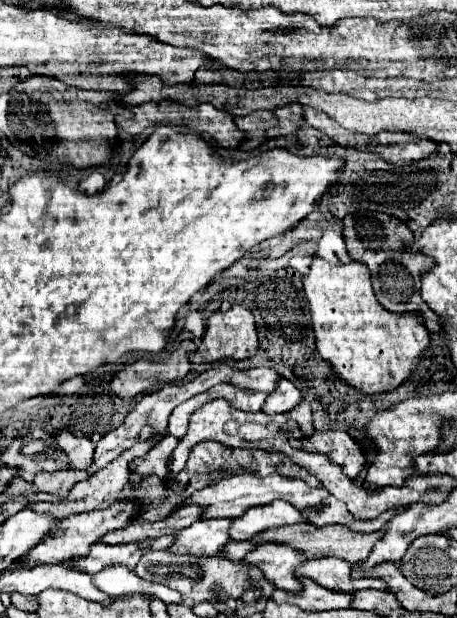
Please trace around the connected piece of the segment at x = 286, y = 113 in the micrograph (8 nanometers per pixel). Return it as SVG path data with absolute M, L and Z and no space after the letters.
M297 103L277 107L277 109L273 109L273 113L277 117L277 125L265 133L267 137L285 137L285 135L293 133L295 129L303 127L303 111L301 111L301 105L297 105Z

